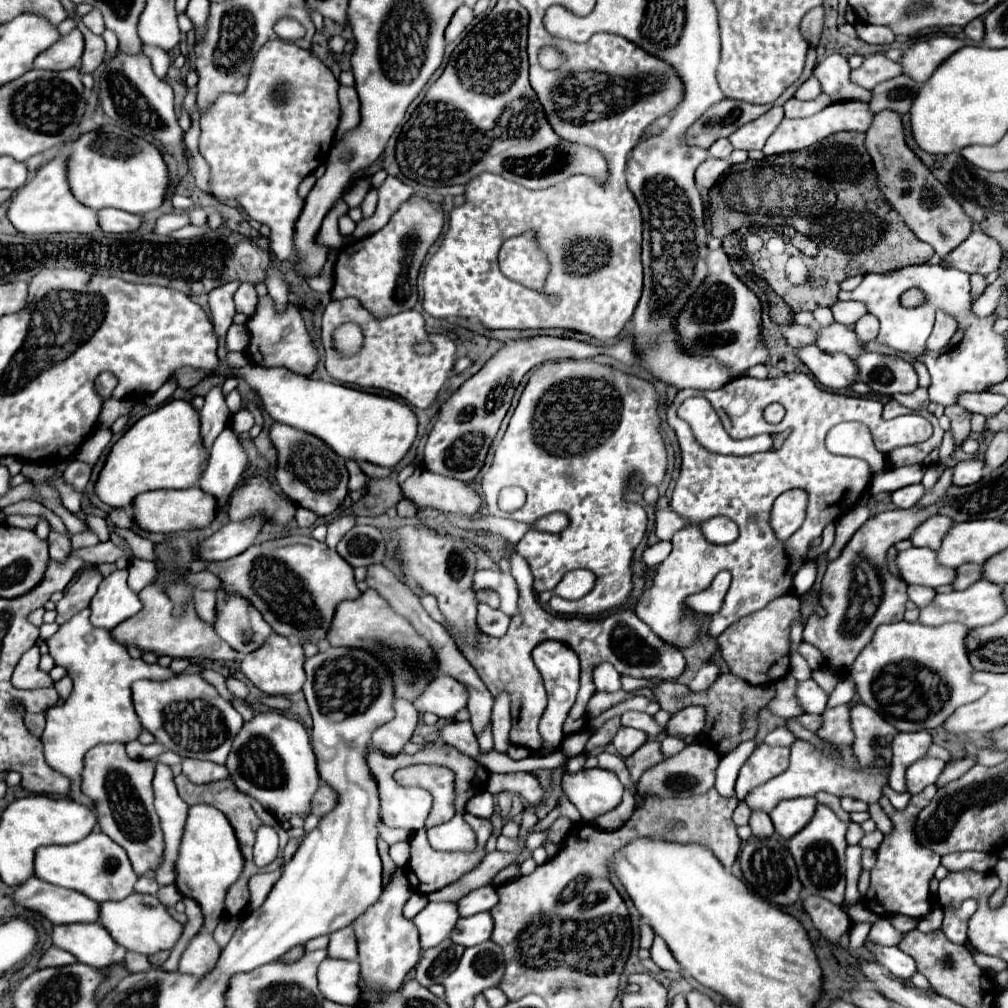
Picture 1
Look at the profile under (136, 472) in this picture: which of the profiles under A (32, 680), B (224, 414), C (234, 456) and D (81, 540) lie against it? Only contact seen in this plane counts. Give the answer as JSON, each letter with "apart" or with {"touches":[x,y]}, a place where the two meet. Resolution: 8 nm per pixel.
{"A":"apart","B":{"touches":[200,431]},"C":{"touches":[204,467]},"D":"apart"}

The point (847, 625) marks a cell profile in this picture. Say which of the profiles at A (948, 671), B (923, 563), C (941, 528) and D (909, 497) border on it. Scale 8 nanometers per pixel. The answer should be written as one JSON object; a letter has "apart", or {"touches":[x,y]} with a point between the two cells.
{"A":{"touches":[871,640]},"B":{"touches":[903,580]},"C":{"touches":[922,523]},"D":{"touches":[906,508]}}

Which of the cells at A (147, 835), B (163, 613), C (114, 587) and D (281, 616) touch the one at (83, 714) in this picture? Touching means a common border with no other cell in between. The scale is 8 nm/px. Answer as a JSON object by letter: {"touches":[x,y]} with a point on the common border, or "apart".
{"A":{"touches":[83,768]},"B":{"touches":[117,640]},"C":{"touches":[93,624]},"D":"apart"}

